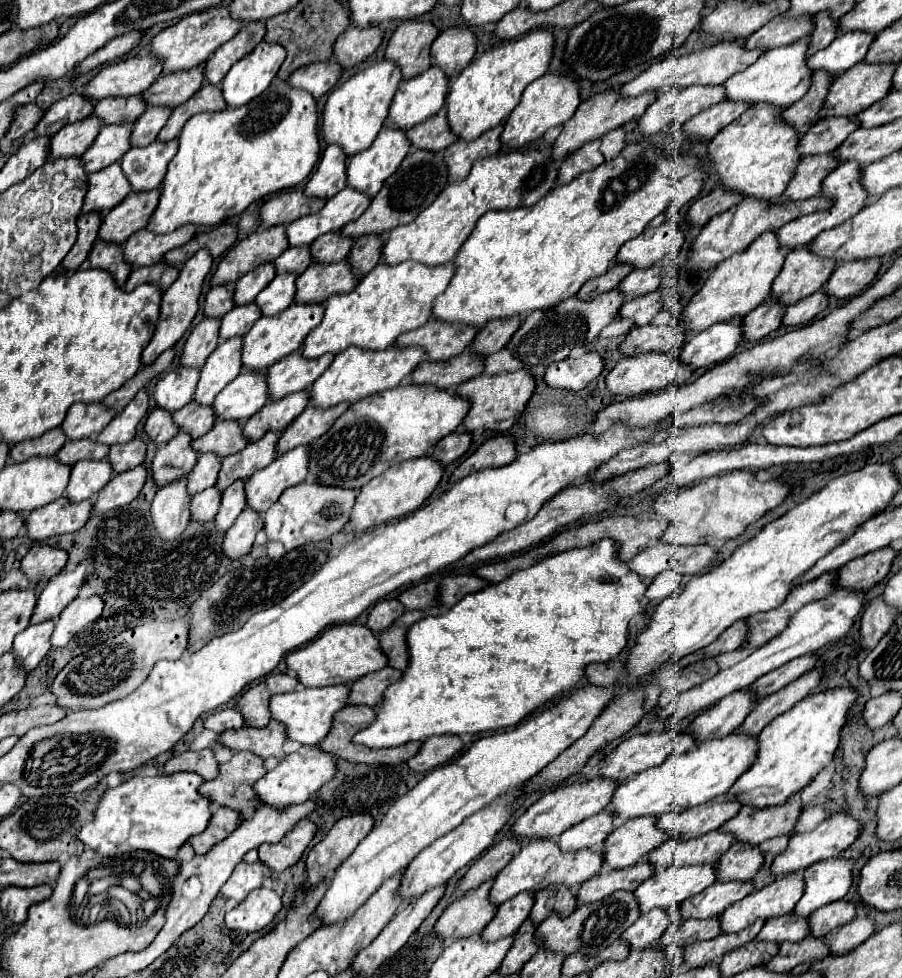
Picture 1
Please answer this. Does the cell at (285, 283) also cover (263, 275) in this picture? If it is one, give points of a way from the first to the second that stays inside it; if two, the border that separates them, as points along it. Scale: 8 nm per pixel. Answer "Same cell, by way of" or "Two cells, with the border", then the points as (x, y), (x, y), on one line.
Two cells, with the border (254, 302), (257, 295), (265, 287), (268, 287), (278, 274)

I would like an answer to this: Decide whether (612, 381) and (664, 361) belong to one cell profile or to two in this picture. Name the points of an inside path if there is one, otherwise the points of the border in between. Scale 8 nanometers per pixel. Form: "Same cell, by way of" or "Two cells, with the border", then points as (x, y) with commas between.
Same cell, by way of (617, 381), (640, 371)

